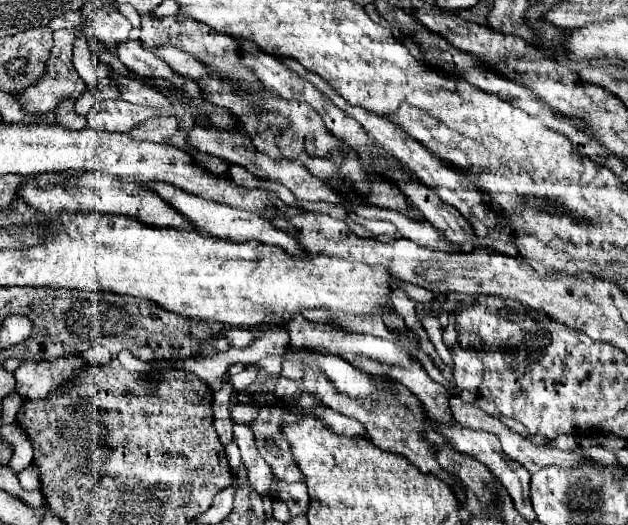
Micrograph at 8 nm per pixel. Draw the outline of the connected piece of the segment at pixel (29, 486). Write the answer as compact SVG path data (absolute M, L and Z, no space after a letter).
M33 466L25 468L21 474L19 474L19 484L23 490L39 490L39 476L37 476L37 470Z

